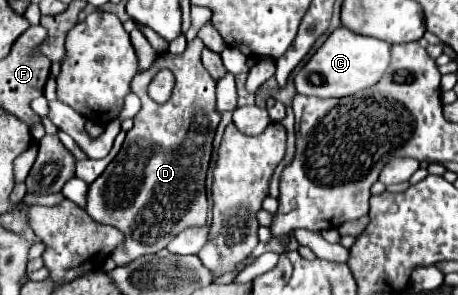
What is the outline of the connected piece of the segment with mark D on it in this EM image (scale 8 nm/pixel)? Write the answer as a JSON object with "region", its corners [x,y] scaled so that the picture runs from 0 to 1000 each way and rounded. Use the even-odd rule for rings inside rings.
{"region":[[[428,125],[428,132],[410,139],[406,173],[397,186],[376,186],[362,173],[341,193],[341,207],[328,220],[328,234],[301,247],[288,268],[288,308],[306,329],[310,369],[293,397],[293,431],[275,451],[262,519],[231,566],[231,580],[197,627],[188,722],[214,756],[253,769],[271,797],[271,817],[240,858],[240,871],[249,878],[249,892],[258,905],[275,898],[319,858],[345,858],[393,783],[415,776],[415,769],[441,769],[441,756],[450,756],[454,681],[450,681],[445,614],[450,614],[450,580],[454,580],[454,553],[459,553],[467,444],[480,417],[480,383],[472,369],[472,275],[459,261],[459,247],[445,234],[441,207],[437,207],[441,166],[445,166],[445,146]],[[349,234],[371,234],[384,261],[376,329],[358,356],[336,349],[319,315],[323,281]]]}

